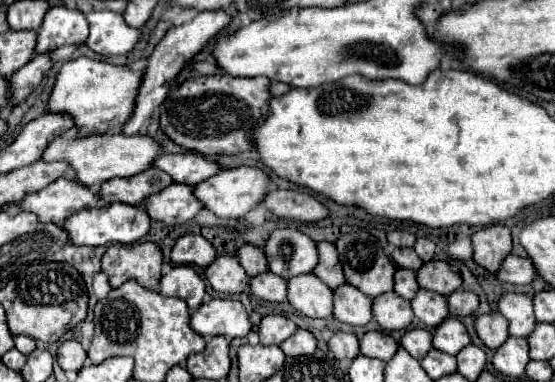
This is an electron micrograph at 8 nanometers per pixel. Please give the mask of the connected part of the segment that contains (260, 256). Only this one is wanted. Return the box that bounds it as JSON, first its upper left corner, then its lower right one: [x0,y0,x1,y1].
[238,245,268,277]

